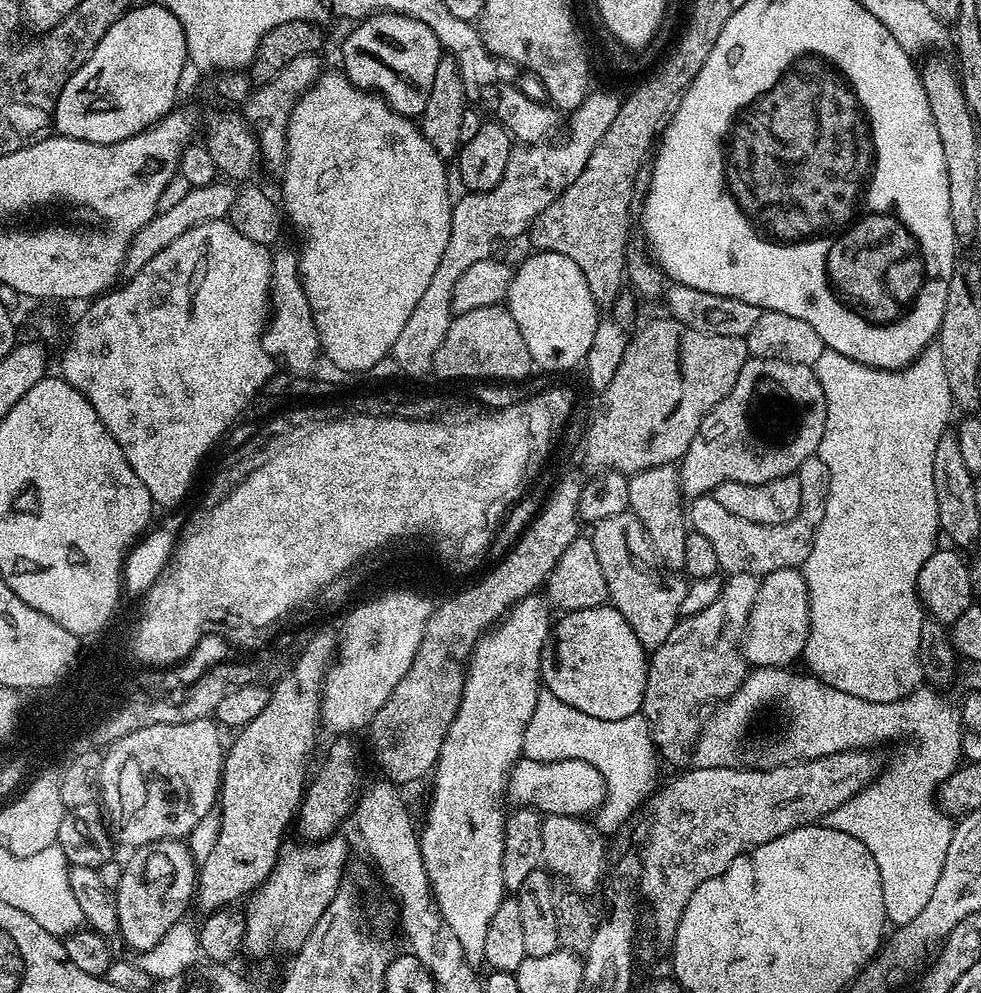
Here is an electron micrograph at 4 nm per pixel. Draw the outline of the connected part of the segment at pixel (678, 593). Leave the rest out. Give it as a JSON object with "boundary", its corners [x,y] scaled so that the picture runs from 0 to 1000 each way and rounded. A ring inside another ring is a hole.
{"boundary":[[[638,515],[626,518],[626,522],[609,524],[604,532],[608,533],[601,536],[601,543],[606,550],[606,558],[610,558],[610,566],[614,569],[623,611],[628,612],[630,618],[638,622],[638,626],[642,626],[642,634],[650,638],[650,647],[654,647],[659,655],[668,655],[671,651],[675,651],[675,647],[679,647],[679,642],[683,642],[683,634],[687,634],[687,630],[695,623],[693,611],[695,602],[699,602],[702,585],[696,579],[686,578],[674,568],[665,553],[665,547],[654,526],[650,526],[650,522],[644,516]]]}

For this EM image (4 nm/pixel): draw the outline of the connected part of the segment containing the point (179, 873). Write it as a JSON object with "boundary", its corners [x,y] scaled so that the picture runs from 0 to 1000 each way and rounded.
{"boundary":[[[162,846],[138,855],[126,870],[124,888],[116,896],[120,943],[139,959],[152,959],[173,937],[189,925],[188,917],[200,900],[202,871],[188,846]]]}

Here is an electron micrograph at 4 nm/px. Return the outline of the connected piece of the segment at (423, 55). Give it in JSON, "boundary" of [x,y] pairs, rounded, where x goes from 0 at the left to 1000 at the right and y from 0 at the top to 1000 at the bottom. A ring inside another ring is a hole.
{"boundary":[[[383,12],[366,21],[367,24],[351,40],[347,52],[351,55],[349,72],[355,82],[371,89],[374,93],[382,93],[396,104],[406,115],[417,119],[427,119],[434,111],[434,103],[438,95],[438,87],[442,83],[442,70],[446,70],[446,62],[451,49],[442,30],[434,26],[434,22],[426,22],[417,16],[401,12]]]}

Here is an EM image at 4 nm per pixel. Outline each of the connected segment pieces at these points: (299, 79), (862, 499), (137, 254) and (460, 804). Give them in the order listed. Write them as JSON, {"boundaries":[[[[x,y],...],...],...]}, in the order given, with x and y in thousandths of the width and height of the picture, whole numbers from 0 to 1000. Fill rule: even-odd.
{"boundaries":[[[[325,55],[305,56],[300,58],[300,62],[292,62],[275,83],[264,86],[260,90],[261,94],[248,102],[247,116],[253,122],[261,135],[261,141],[265,144],[265,155],[270,162],[273,161],[281,167],[288,166],[294,148],[292,139],[294,138],[294,120],[298,114],[298,108],[304,103],[308,96],[319,83],[321,83],[328,72]]],[[[947,348],[930,366],[912,373],[888,371],[853,354],[841,352],[830,370],[834,385],[838,385],[838,397],[842,397],[842,433],[838,437],[834,458],[838,465],[842,465],[844,474],[844,505],[842,518],[838,518],[838,530],[834,530],[834,538],[830,538],[830,550],[826,550],[826,558],[818,569],[826,610],[826,630],[818,665],[824,668],[823,676],[827,680],[842,687],[842,691],[850,691],[850,695],[858,695],[858,699],[871,699],[871,703],[883,703],[883,707],[920,705],[939,692],[942,685],[942,676],[936,663],[936,641],[944,617],[938,601],[934,599],[934,587],[936,574],[940,574],[944,562],[954,555],[954,540],[959,539],[955,498],[952,497],[951,460],[952,453],[956,452],[956,443],[967,434],[966,422],[972,416],[968,385],[964,381],[964,369],[960,366],[960,352],[957,348]]],[[[217,183],[205,189],[193,188],[190,199],[186,199],[178,207],[173,207],[173,211],[160,212],[156,222],[146,226],[139,239],[135,241],[135,247],[130,250],[126,261],[125,277],[133,280],[137,276],[141,276],[141,272],[145,272],[145,268],[149,268],[149,264],[153,264],[153,260],[157,260],[157,256],[169,252],[169,248],[173,248],[173,244],[177,244],[177,240],[181,240],[181,236],[190,236],[190,232],[194,232],[206,224],[229,221],[234,207],[239,207],[242,190],[235,184],[224,184]]],[[[543,598],[528,606],[521,612],[518,619],[505,629],[501,634],[494,636],[481,655],[481,661],[477,665],[477,680],[473,683],[473,694],[467,711],[467,719],[463,727],[459,727],[459,735],[451,747],[449,762],[444,764],[444,772],[440,785],[440,807],[436,810],[436,831],[427,835],[428,859],[430,868],[434,872],[434,880],[438,884],[440,903],[449,917],[449,923],[453,925],[453,934],[467,949],[471,949],[471,957],[481,972],[485,973],[492,968],[495,957],[495,933],[499,933],[499,924],[504,924],[504,916],[516,905],[516,895],[512,888],[512,848],[514,847],[514,827],[516,825],[515,815],[510,815],[510,802],[515,801],[518,792],[518,781],[527,765],[531,764],[534,755],[534,736],[540,727],[540,719],[544,719],[544,711],[548,705],[548,699],[552,695],[552,682],[550,680],[550,664],[555,662],[555,655],[561,645],[561,637],[565,631],[564,621],[559,621],[561,609],[554,599]]]]}

